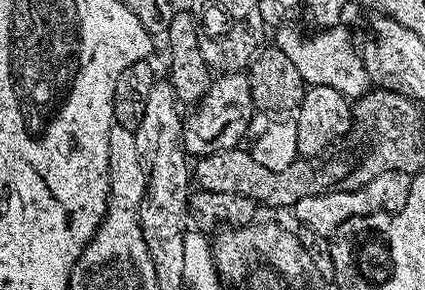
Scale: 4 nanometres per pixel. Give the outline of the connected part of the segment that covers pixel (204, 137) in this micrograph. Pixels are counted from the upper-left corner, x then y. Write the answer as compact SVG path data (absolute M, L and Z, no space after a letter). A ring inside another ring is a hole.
M229 72L213 80L203 101L195 106L196 113L187 114L184 121L182 145L185 150L193 149L196 155L215 149L237 148L248 136L248 125L254 116L250 85L243 72Z

